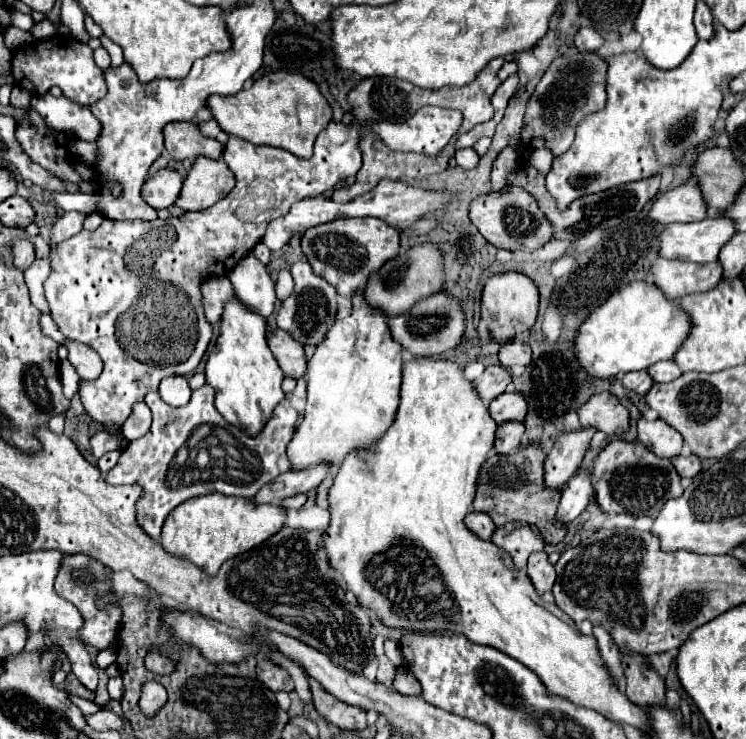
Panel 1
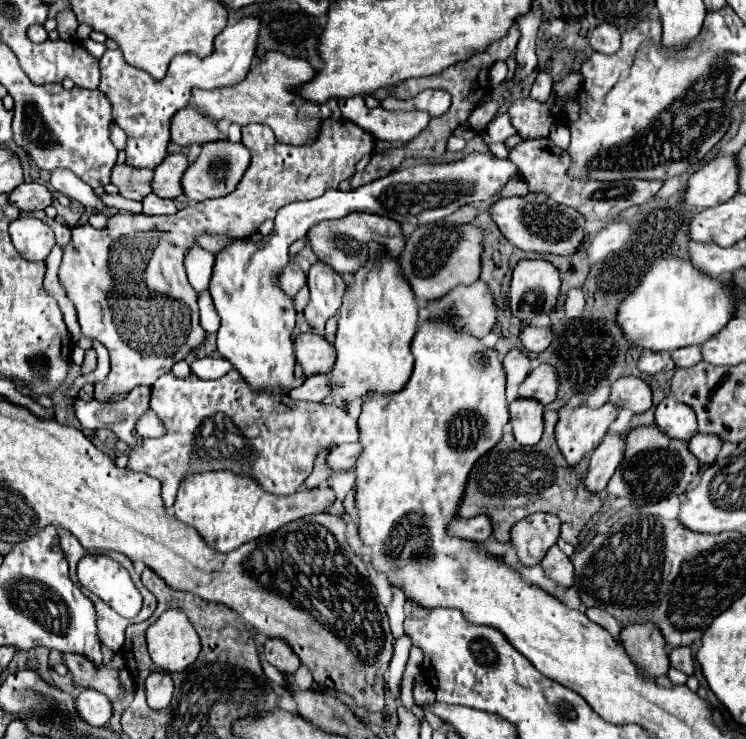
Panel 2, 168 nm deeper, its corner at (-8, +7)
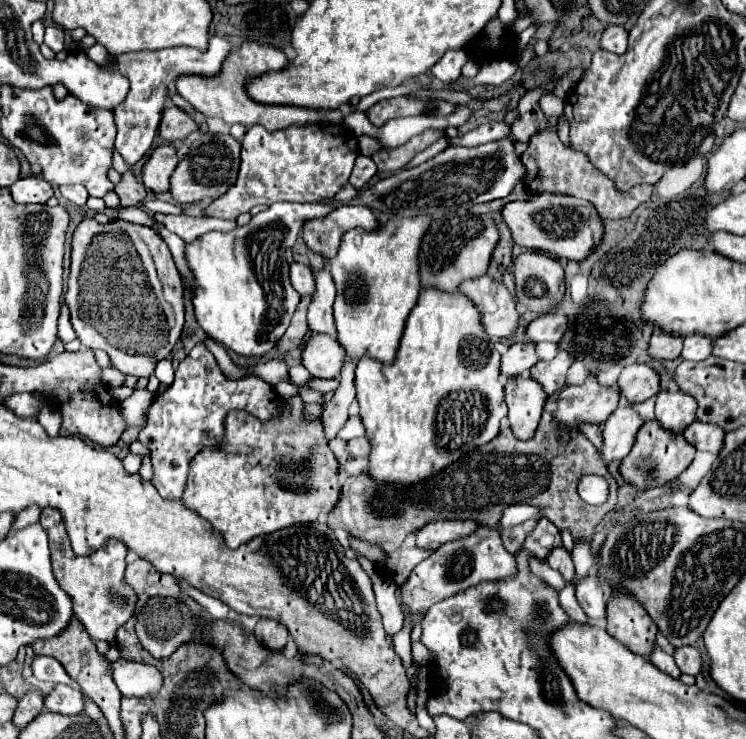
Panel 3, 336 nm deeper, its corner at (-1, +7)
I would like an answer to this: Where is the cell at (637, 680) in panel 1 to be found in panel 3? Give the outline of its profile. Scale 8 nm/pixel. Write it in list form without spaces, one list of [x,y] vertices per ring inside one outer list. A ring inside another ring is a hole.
[[[616,594],[608,600],[606,608],[608,634],[622,642],[638,656],[650,658],[656,646],[656,624],[646,610],[628,594]]]

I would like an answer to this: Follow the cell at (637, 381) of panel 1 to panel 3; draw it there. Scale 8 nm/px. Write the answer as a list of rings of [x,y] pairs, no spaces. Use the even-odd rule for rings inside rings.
[[[654,332],[650,338],[648,356],[666,362],[666,360],[676,360],[680,356],[680,350],[682,350],[682,340],[674,336],[662,336],[662,332]]]

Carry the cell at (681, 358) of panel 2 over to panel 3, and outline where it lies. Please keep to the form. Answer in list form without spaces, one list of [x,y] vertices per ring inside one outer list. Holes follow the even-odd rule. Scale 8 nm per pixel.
[[[698,334],[684,338],[684,348],[680,352],[680,356],[684,360],[700,362],[700,360],[706,360],[710,354],[712,354],[712,340],[710,338],[704,338]]]

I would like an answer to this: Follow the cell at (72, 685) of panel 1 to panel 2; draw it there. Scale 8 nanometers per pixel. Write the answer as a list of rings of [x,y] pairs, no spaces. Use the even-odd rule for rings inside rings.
[[[63,654],[63,662],[73,674],[73,682],[77,686],[93,688],[105,694],[111,702],[125,698],[125,690],[119,680],[119,670],[125,666],[123,656],[115,656],[109,664],[95,666],[89,658],[81,654]]]

